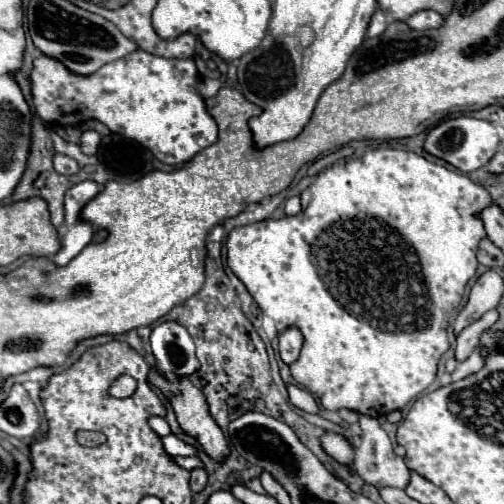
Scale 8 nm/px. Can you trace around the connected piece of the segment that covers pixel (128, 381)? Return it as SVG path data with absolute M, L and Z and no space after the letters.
M117 378L109 388L109 396L115 396L115 398L131 396L135 392L135 386L137 382L133 378Z

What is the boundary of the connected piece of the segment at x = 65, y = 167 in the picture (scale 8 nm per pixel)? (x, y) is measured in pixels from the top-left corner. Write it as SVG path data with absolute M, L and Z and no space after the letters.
M57 154L55 160L53 160L53 164L55 164L55 170L57 170L59 174L65 174L65 176L71 176L71 174L77 174L77 172L79 172L77 162L75 162L73 158L65 156L65 154Z

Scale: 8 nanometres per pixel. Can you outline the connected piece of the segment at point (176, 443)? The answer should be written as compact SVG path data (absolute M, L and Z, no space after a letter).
M175 434L163 436L161 442L163 442L163 450L165 450L169 456L195 456L195 448L191 448L191 446L185 444L183 440L179 440Z

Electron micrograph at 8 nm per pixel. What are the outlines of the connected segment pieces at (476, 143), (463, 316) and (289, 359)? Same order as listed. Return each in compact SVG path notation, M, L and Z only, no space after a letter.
M459 116L459 118L439 122L435 128L429 130L427 140L425 140L427 152L431 152L437 158L443 158L445 162L453 164L455 168L459 168L465 174L485 166L493 158L493 154L497 154L497 148L499 148L497 128L491 122L477 120L471 116Z
M487 270L471 288L469 300L453 324L455 334L459 334L469 324L473 324L487 310L493 310L499 304L501 294L503 294L503 278L495 270Z
M287 328L281 336L279 336L279 354L281 354L281 360L285 364L293 364L297 358L299 358L299 352L301 352L301 346L303 346L303 336L297 328Z

